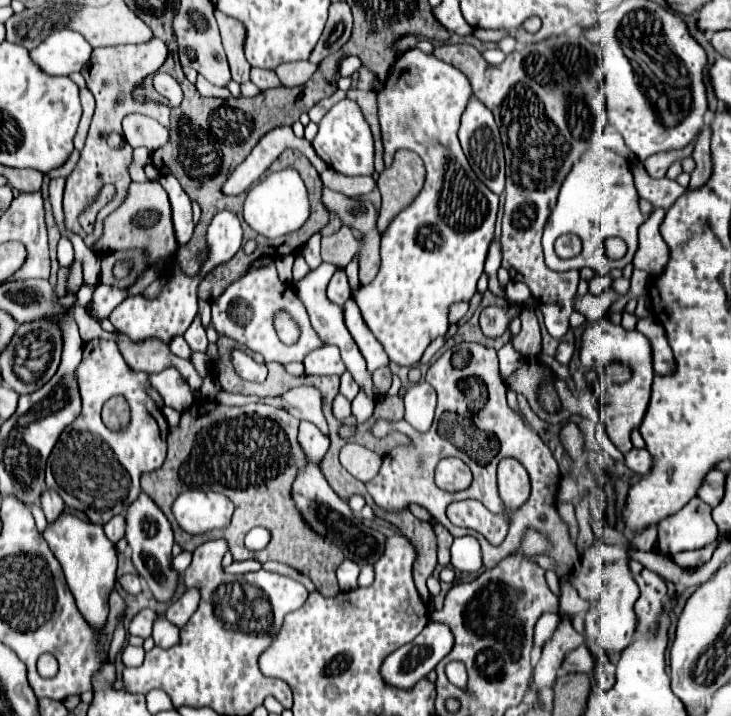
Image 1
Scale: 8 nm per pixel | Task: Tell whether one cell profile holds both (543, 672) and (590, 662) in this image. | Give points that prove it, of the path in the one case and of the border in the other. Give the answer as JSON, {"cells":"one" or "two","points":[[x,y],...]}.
{"cells":"two","points":[[561,670],[561,663],[564,661],[564,658],[572,650],[575,650],[576,648],[578,648],[578,646],[580,646]]}

